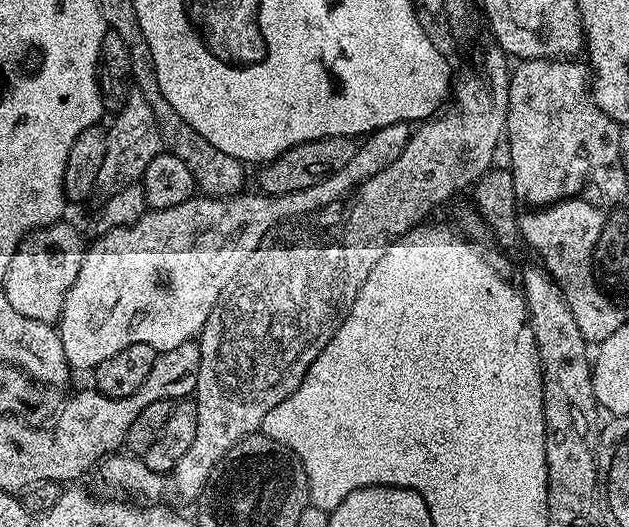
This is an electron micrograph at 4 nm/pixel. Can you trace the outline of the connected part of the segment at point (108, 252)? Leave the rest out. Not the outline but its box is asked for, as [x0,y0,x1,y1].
[59,123,411,373]

